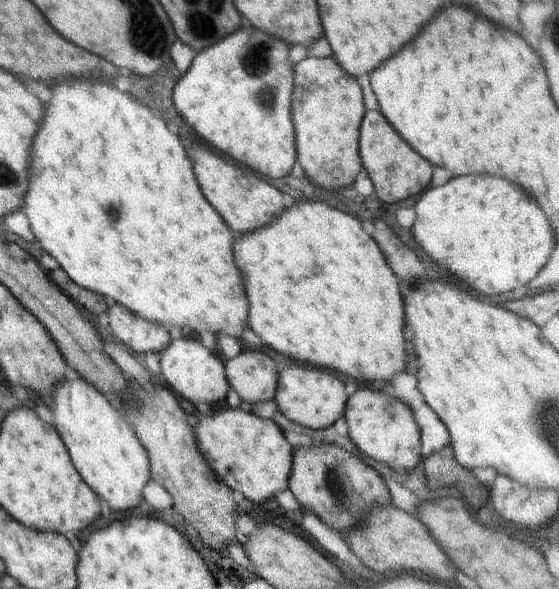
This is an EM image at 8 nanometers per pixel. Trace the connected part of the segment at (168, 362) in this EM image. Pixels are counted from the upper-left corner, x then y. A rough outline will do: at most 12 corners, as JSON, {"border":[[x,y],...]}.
{"border":[[173,339],[161,374],[189,400],[221,408],[225,360],[195,339]]}

